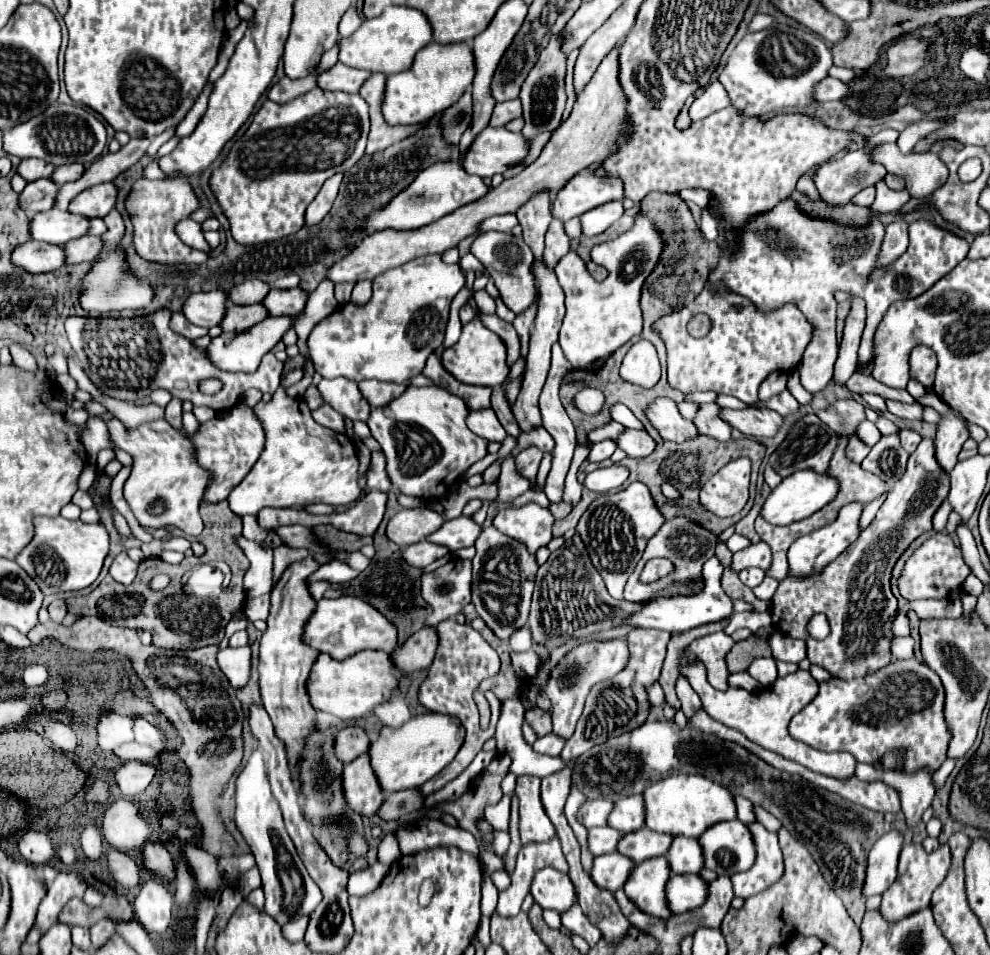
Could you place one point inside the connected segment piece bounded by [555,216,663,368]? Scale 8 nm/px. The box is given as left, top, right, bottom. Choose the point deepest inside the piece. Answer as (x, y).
(601, 316)

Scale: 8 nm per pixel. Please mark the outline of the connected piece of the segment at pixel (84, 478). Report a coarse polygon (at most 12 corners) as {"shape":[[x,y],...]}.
{"shape":[[87,463],[78,488],[88,491],[95,479],[95,464]]}

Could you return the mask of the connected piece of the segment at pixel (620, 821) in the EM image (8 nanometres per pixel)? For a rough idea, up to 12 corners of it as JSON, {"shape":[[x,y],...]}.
{"shape":[[643,798],[615,802],[607,824],[623,834],[639,830]]}

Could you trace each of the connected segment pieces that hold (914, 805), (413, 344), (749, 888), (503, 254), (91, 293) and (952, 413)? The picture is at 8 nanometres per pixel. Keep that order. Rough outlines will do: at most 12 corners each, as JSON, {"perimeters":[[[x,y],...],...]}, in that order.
{"perimeters":[[[931,770],[877,772],[897,790],[909,826],[935,798]],[[415,258],[307,338],[323,378],[407,382],[443,344],[459,264]],[[747,824],[757,858],[751,870],[731,876],[737,898],[749,898],[783,874],[777,834]],[[479,232],[471,254],[507,308],[535,298],[531,248],[511,232]],[[103,218],[103,254],[79,282],[85,312],[143,310],[155,290],[127,270],[125,220]],[[957,410],[941,414],[935,458],[947,472],[967,438],[967,420]]]}

